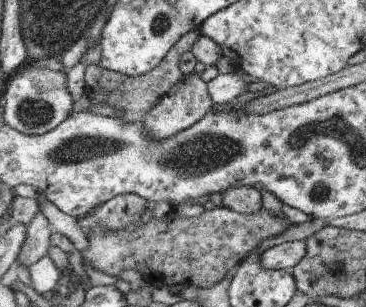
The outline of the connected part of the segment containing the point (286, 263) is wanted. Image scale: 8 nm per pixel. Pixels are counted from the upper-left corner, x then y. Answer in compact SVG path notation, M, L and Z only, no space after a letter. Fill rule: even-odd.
M295 240L271 247L259 256L259 269L291 271L305 257L306 240Z

